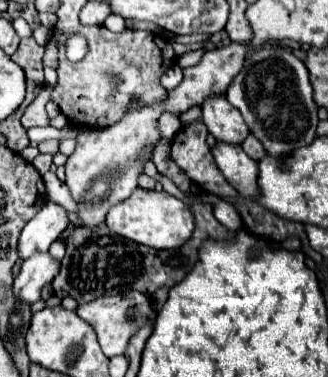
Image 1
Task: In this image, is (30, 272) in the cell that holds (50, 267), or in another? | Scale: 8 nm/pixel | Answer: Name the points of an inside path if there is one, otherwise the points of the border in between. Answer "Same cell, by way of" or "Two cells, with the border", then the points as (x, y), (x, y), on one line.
Same cell, by way of (30, 267)

